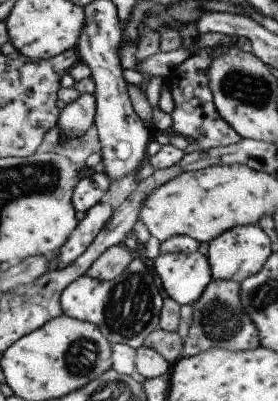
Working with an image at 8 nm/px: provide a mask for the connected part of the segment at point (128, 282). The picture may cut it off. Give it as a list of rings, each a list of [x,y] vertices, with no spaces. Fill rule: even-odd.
[[[134,258],[116,279],[110,281],[100,281],[88,274],[83,275],[64,290],[61,299],[65,315],[98,324],[112,343],[128,344],[136,349],[143,347],[147,336],[160,328],[160,318],[165,301],[166,295],[162,278],[155,269],[151,270],[147,266],[147,262],[141,258]]]

